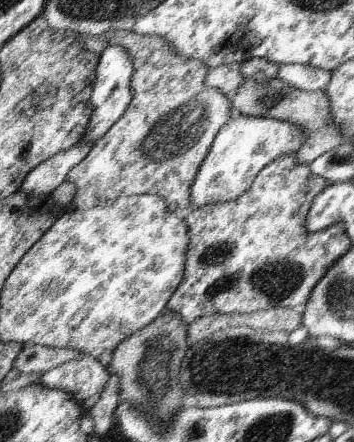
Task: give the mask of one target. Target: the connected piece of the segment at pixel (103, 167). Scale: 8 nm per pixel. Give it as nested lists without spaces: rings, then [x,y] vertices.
[[[108,30],[108,32],[103,32],[99,36],[102,36],[106,41],[108,46],[120,45],[126,48],[130,59],[132,60],[132,74],[130,76],[129,90],[130,90],[130,102],[127,104],[126,110],[122,113],[122,116],[118,117],[118,122],[94,144],[94,146],[87,152],[86,156],[82,160],[78,161],[66,174],[65,180],[72,183],[76,190],[72,202],[72,207],[68,210],[74,209],[76,211],[82,212],[83,209],[92,208],[93,206],[102,204],[107,201],[116,200],[118,197],[126,196],[136,196],[136,195],[156,195],[163,198],[166,203],[174,202],[177,204],[177,212],[182,216],[188,209],[188,196],[190,192],[190,184],[194,176],[196,176],[196,171],[198,166],[202,164],[202,160],[209,151],[210,145],[216,136],[220,127],[228,121],[231,117],[229,115],[231,104],[226,98],[224,93],[222,93],[218,88],[208,87],[204,84],[203,80],[207,73],[207,67],[198,62],[198,60],[192,60],[191,58],[180,58],[172,52],[170,44],[166,44],[166,40],[158,38],[158,36],[146,36],[141,34],[136,34],[133,32],[128,32],[128,30]]]

